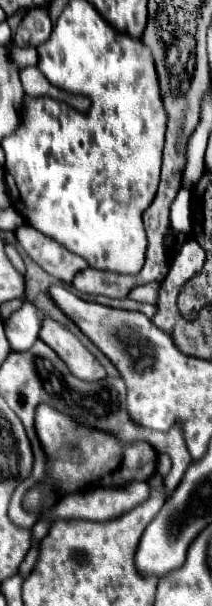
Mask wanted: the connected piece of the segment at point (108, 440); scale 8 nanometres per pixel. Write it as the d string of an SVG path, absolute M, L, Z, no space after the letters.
M39 405L35 415L35 429L43 443L43 449L53 457L49 475L63 489L63 495L77 493L93 487L111 487L111 485L127 485L131 481L147 481L155 473L157 453L147 443L131 443L123 445L111 435L103 431L91 429L87 425L77 423L75 419L51 409L49 405Z

